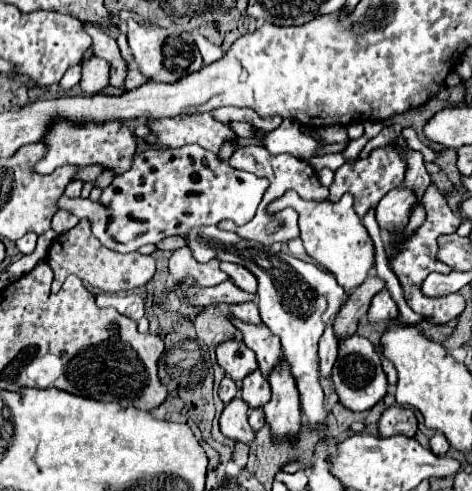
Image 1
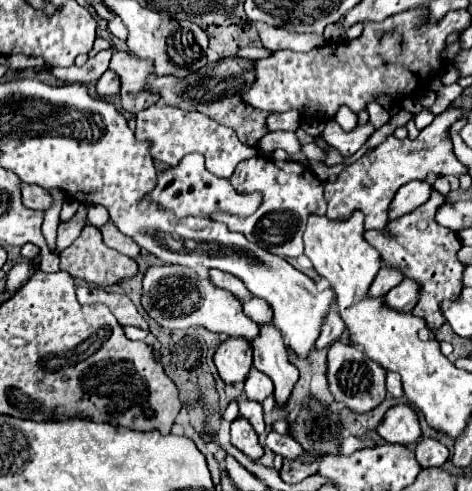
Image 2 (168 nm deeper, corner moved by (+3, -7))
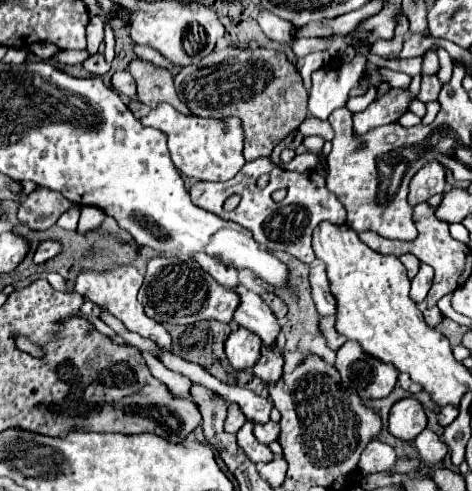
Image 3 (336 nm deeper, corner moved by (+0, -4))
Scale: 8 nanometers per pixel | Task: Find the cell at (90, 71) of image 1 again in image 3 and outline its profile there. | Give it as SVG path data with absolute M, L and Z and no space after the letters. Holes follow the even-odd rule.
M116 71L112 77L112 87L130 99L136 97L136 83L128 71Z

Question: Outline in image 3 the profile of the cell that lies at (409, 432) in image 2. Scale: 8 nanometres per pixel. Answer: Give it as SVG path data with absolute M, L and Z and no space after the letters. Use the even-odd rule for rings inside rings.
M406 397L392 405L388 429L394 437L402 441L412 441L416 435L420 435L426 427L426 413L418 399Z

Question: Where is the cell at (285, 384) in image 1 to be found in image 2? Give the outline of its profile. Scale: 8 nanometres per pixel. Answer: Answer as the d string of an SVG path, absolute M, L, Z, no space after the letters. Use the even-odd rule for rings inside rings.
M261 326L261 336L253 340L253 356L255 356L255 368L267 374L275 384L275 394L273 394L275 404L279 408L285 408L297 384L299 372L291 364L287 348L277 328Z

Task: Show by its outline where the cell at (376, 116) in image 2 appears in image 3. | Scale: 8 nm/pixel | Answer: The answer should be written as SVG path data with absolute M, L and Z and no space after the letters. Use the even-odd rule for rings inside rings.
M356 55L354 61L350 63L314 71L308 99L310 115L326 121L334 109L346 105L350 89L358 85L366 61L368 61L366 55Z

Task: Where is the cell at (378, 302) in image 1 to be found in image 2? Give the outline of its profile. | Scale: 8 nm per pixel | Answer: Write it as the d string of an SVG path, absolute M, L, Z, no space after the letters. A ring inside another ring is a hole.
M403 280L399 286L389 290L389 294L385 294L383 302L387 308L393 308L397 312L411 312L413 306L417 304L417 298L419 286L413 280Z

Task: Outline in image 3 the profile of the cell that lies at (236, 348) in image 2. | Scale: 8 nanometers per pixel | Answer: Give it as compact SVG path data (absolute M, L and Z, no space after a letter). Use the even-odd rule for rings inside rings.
M236 327L228 339L226 339L226 357L230 361L230 365L240 371L240 369L252 369L254 363L260 357L260 337L256 337L256 333Z

